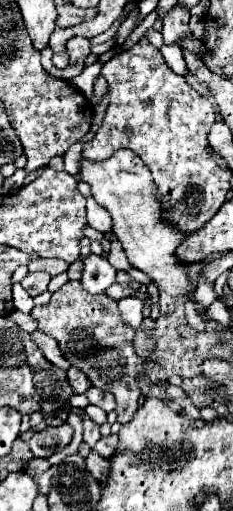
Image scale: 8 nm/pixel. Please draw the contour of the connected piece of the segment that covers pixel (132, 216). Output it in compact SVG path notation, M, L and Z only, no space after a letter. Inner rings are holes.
M119 150L113 158L105 162L91 162L81 160L83 168L79 178L91 186L93 198L99 206L103 206L113 216L113 234L121 242L129 262L145 272L159 288L161 312L169 314L175 310L177 300L191 300L195 302L195 284L189 278L189 264L183 264L177 258L177 248L189 236L187 232L173 226L163 216L161 200L157 198L157 186L151 178L149 168L141 162L137 154L131 150Z

